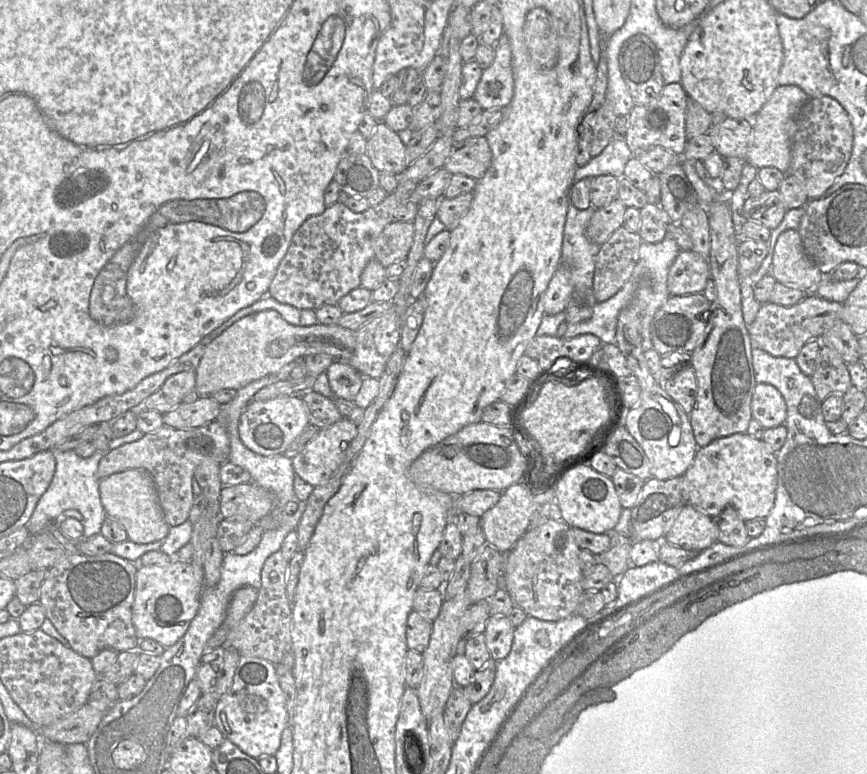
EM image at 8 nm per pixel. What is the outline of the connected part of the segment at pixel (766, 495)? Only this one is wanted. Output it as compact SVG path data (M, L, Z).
M747 433L721 437L699 448L692 465L683 475L687 505L712 518L733 507L744 521L766 519L776 498L776 453L763 440Z

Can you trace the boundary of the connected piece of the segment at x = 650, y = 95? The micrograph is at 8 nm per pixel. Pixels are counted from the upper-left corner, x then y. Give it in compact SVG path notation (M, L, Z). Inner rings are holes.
M636 34L622 44L619 67L634 105L646 105L660 96L665 83L656 45L648 36Z

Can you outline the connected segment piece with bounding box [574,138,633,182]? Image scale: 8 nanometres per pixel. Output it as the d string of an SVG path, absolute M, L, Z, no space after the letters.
M613 138L598 156L576 169L574 181L601 175L612 175L618 179L624 177L625 166L632 156L625 139Z

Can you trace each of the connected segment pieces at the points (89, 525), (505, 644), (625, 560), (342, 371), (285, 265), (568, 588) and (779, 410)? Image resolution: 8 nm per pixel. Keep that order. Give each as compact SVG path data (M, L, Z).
M74 450L53 451L56 468L53 478L39 499L26 527L29 535L45 531L51 523L58 523L63 518L63 512L69 509L78 510L83 517L84 538L99 534L102 523L107 516L100 500L99 481L97 477L98 464L106 452L97 451L87 458L78 456Z
M507 616L489 617L483 634L491 661L499 661L508 656L513 643L514 630L515 627Z
M608 532L603 534L609 534L611 538L610 547L597 556L597 563L604 564L611 574L618 578L621 576L629 566L630 563L630 551L633 545L633 539L617 532Z
M334 360L326 373L329 385L337 397L354 400L363 379L363 376L355 368L344 361Z
M413 182L398 184L395 191L388 194L380 204L369 207L361 213L353 212L344 203L337 201L327 207L322 214L306 219L294 234L288 251L279 264L269 286L268 295L299 310L317 310L326 305L337 305L342 297L361 287L361 274L366 265L375 259L375 240L383 229L394 221L396 209L412 199L416 186L417 184Z
M549 518L536 528L528 529L505 555L502 586L509 593L514 606L522 608L528 616L543 621L558 621L574 615L584 593L584 571L579 561L580 550L575 542L572 527L564 521Z
M766 383L757 384L751 402L752 417L765 429L784 425L787 418L786 402L780 391Z

